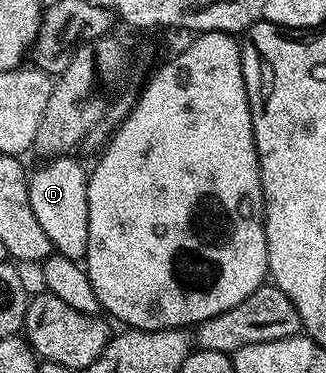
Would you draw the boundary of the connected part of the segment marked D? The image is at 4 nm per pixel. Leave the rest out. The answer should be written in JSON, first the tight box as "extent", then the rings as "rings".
{"extent":[28,154,89,262],"rings":[[[66,154],[63,156],[52,157],[42,168],[32,169],[31,175],[28,177],[29,181],[29,201],[31,202],[31,210],[35,210],[35,218],[39,221],[39,226],[43,226],[43,230],[47,230],[47,238],[53,243],[53,252],[65,256],[67,259],[76,260],[78,262],[84,261],[85,251],[87,250],[87,186],[89,185],[89,178],[87,175],[87,168],[84,168],[79,161],[76,160],[76,155]]]}

